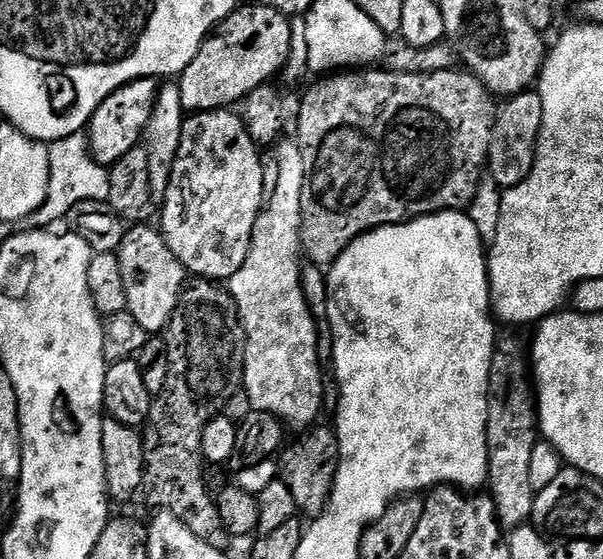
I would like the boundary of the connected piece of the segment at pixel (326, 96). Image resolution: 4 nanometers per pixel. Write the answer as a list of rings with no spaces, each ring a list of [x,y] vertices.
[[[354,69],[349,73],[334,73],[329,77],[319,78],[319,83],[302,99],[302,120],[298,123],[296,140],[301,147],[309,175],[309,203],[304,213],[303,226],[303,248],[307,258],[324,256],[328,251],[326,243],[338,243],[335,252],[342,254],[358,235],[374,231],[377,227],[386,227],[389,223],[407,223],[410,219],[419,219],[422,215],[435,215],[438,211],[469,208],[469,203],[478,195],[478,186],[482,183],[482,170],[485,167],[487,170],[491,162],[492,148],[496,142],[496,103],[489,89],[474,74],[466,69],[430,71],[427,75],[405,75],[402,71],[376,70],[378,69]]]

